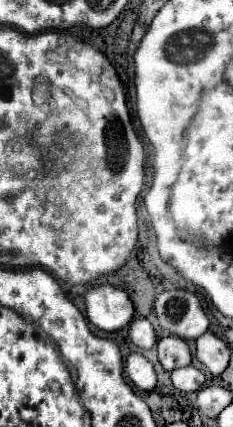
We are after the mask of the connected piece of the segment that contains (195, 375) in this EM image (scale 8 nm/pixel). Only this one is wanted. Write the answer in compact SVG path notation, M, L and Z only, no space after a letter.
M186 366L186 368L178 368L178 370L172 370L172 384L176 390L180 392L198 392L200 388L204 388L204 372L194 368L194 366Z

